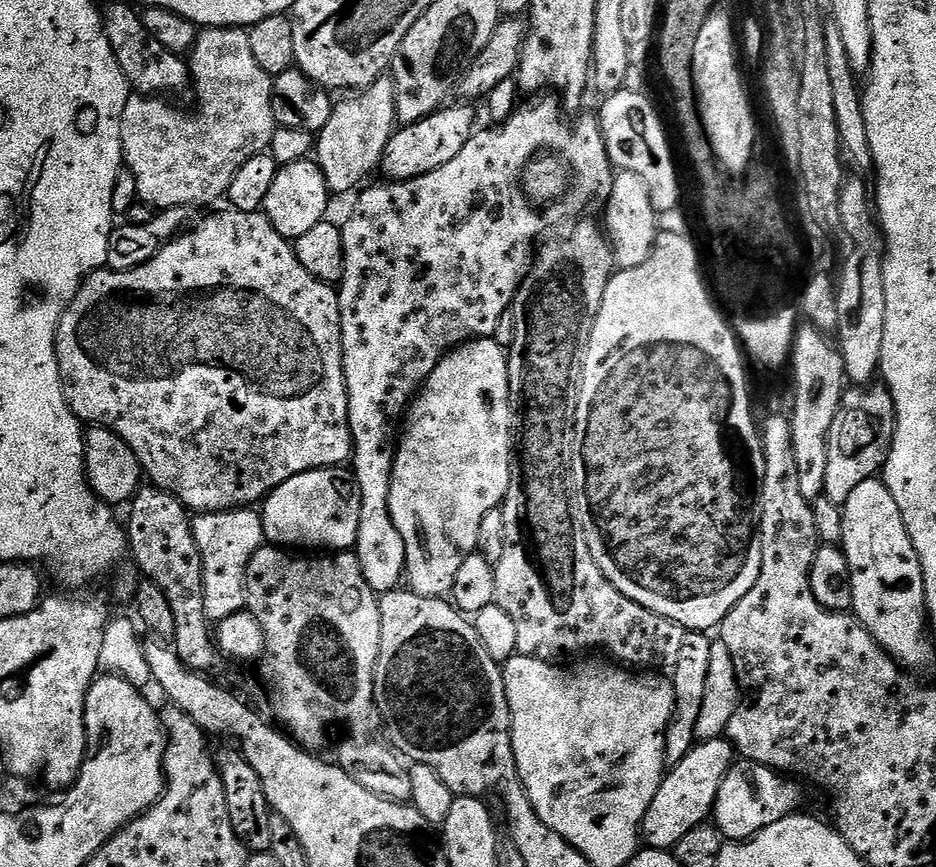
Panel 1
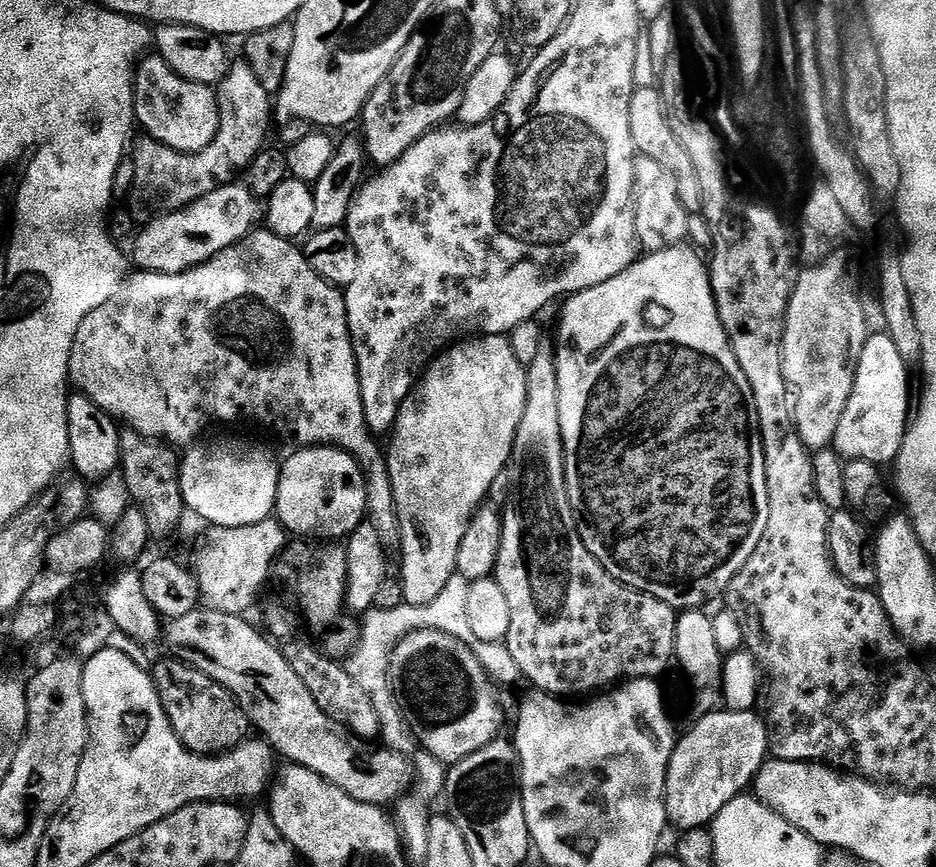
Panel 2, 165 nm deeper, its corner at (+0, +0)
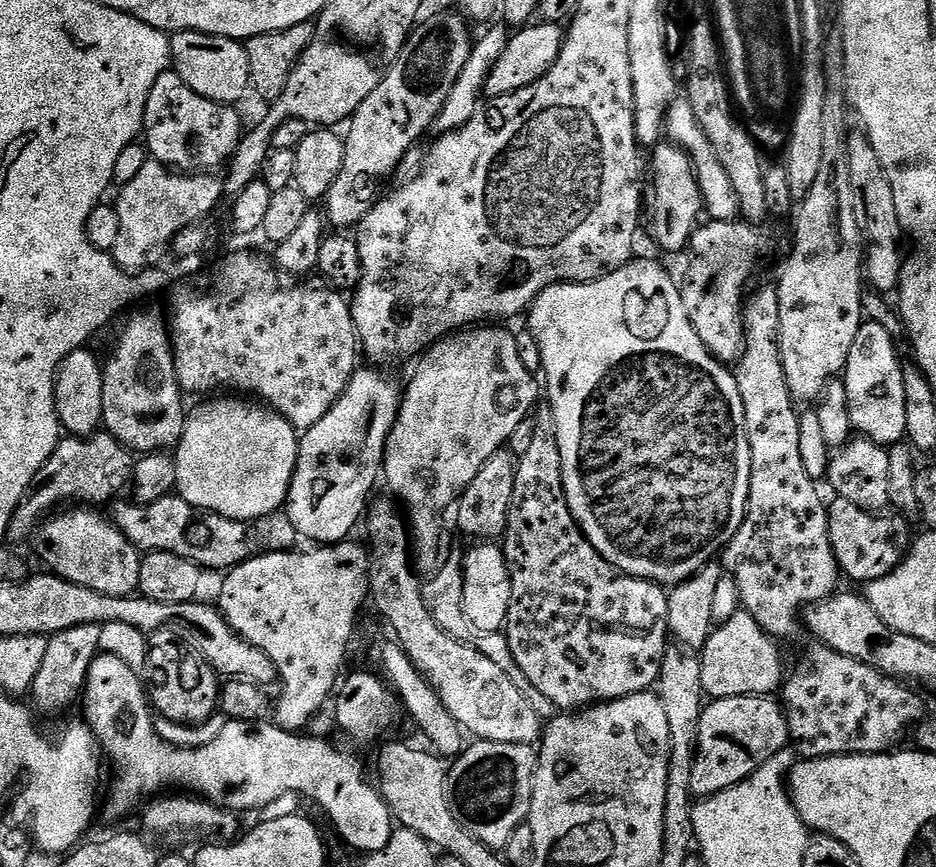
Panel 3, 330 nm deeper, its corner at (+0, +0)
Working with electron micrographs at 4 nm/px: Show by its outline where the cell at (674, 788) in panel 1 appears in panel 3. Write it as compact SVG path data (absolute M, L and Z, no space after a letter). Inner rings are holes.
M731 696L703 705L697 754L691 775L693 797L707 798L753 776L774 754L789 747L788 717L779 699Z

